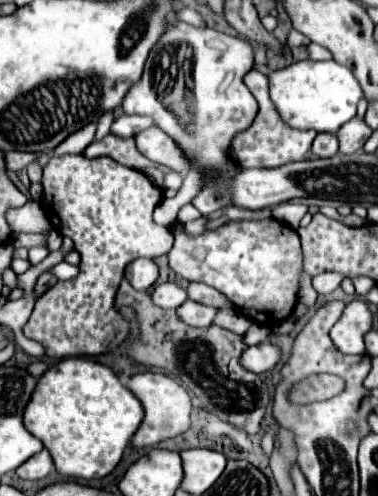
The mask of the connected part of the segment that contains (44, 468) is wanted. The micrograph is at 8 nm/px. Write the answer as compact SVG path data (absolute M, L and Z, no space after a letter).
M42 450L36 456L32 456L30 460L26 460L22 466L18 466L16 474L24 480L42 480L52 472L52 468L54 468L52 456L46 450Z

